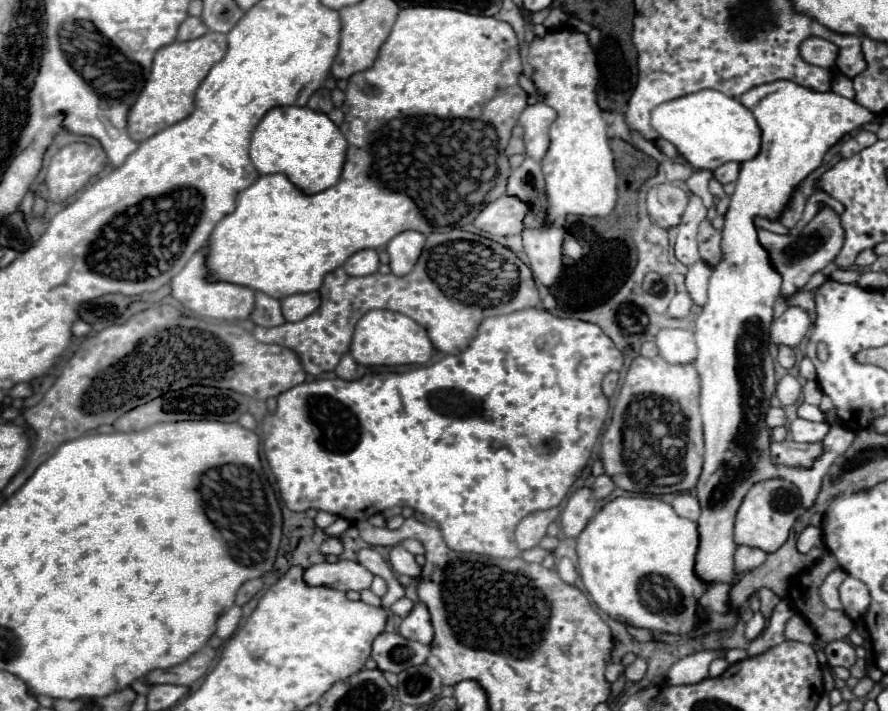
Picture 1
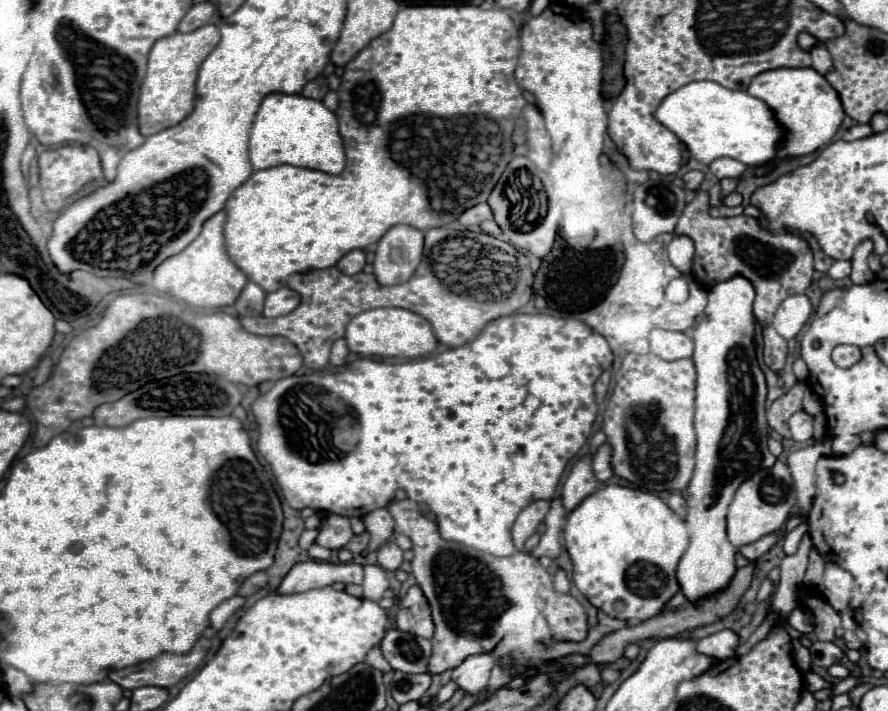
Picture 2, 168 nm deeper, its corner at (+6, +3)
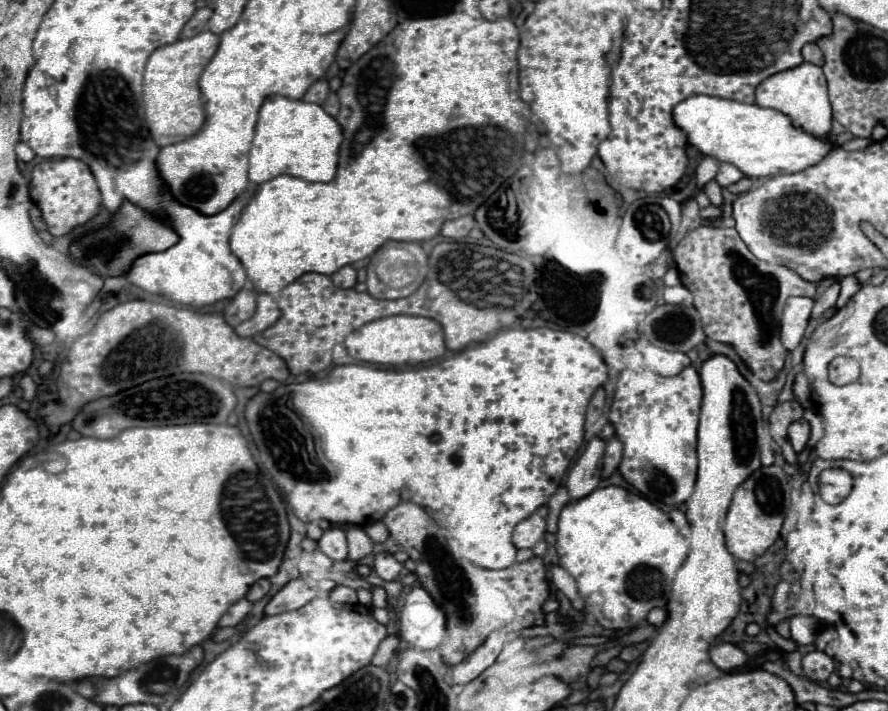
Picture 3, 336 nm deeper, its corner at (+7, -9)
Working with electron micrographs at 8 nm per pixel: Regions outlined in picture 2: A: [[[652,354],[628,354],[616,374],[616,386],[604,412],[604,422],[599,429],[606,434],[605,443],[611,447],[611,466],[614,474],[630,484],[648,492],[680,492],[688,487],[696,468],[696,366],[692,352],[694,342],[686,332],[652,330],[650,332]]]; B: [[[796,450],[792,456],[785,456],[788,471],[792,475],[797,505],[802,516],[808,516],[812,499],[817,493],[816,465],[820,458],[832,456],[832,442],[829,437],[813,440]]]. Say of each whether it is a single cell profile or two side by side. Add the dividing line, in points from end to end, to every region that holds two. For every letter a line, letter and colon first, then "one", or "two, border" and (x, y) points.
A: two, border (652, 354), (663, 359), (678, 359), (691, 356)
B: one

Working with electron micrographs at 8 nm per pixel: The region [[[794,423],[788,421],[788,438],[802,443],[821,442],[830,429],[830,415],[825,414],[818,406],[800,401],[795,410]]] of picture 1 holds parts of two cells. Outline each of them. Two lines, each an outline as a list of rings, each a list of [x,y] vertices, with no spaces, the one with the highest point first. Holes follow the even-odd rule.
[[[800,401],[796,406],[795,410],[798,409],[798,412],[795,412],[796,416],[801,417],[802,419],[807,419],[807,421],[815,422],[827,422],[830,421],[830,415],[825,414],[818,406],[809,405],[803,401]]]
[[[799,416],[794,417],[794,419],[796,420],[794,423],[790,423],[790,421],[787,423],[788,438],[797,442],[821,442],[830,429],[830,421],[807,421],[807,419],[802,419]]]

